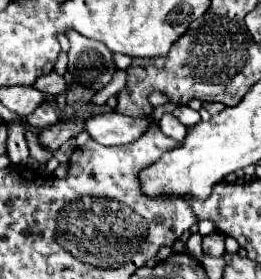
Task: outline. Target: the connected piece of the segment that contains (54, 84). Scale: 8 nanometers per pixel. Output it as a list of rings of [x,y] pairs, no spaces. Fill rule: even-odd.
[[[51,72],[51,74],[41,76],[41,80],[37,80],[35,88],[37,88],[39,92],[43,92],[45,96],[53,96],[53,98],[69,90],[69,86],[67,86],[65,78],[63,78],[63,76],[59,76],[57,72]]]

